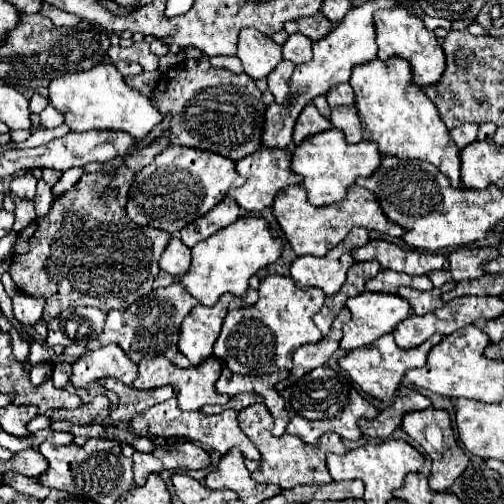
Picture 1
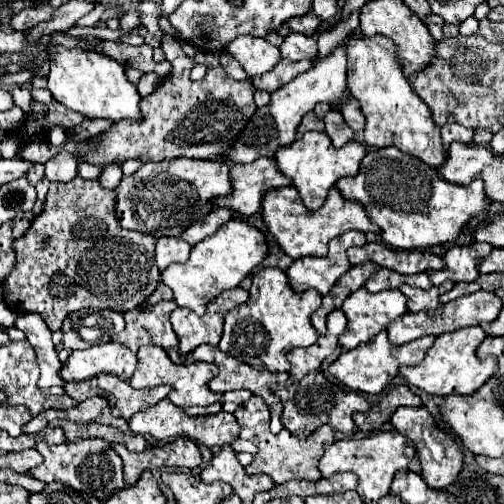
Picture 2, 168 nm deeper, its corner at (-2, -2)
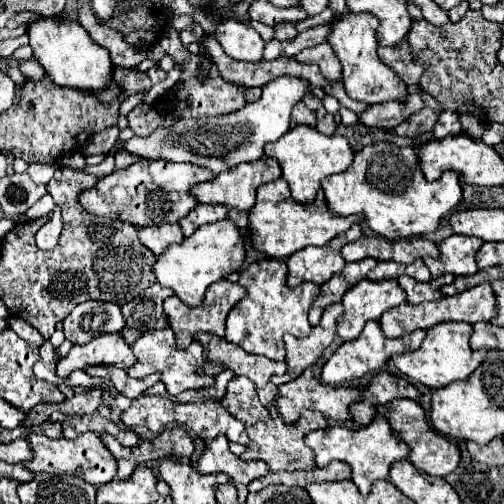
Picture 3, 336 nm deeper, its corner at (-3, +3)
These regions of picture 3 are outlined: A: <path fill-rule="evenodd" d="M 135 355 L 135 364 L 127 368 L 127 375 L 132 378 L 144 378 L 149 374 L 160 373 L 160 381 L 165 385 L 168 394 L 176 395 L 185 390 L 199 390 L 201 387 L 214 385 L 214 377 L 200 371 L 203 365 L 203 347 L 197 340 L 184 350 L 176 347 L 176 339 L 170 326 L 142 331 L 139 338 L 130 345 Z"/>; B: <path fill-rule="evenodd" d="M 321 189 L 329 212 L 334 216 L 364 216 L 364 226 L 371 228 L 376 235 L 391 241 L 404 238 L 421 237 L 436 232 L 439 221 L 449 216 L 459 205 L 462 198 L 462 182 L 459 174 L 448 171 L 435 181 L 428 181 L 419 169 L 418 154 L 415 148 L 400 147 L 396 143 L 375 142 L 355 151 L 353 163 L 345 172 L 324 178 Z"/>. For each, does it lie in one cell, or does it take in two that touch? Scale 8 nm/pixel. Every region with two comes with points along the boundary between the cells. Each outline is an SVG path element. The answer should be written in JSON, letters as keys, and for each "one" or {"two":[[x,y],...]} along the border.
{"A":"one","B":"one"}

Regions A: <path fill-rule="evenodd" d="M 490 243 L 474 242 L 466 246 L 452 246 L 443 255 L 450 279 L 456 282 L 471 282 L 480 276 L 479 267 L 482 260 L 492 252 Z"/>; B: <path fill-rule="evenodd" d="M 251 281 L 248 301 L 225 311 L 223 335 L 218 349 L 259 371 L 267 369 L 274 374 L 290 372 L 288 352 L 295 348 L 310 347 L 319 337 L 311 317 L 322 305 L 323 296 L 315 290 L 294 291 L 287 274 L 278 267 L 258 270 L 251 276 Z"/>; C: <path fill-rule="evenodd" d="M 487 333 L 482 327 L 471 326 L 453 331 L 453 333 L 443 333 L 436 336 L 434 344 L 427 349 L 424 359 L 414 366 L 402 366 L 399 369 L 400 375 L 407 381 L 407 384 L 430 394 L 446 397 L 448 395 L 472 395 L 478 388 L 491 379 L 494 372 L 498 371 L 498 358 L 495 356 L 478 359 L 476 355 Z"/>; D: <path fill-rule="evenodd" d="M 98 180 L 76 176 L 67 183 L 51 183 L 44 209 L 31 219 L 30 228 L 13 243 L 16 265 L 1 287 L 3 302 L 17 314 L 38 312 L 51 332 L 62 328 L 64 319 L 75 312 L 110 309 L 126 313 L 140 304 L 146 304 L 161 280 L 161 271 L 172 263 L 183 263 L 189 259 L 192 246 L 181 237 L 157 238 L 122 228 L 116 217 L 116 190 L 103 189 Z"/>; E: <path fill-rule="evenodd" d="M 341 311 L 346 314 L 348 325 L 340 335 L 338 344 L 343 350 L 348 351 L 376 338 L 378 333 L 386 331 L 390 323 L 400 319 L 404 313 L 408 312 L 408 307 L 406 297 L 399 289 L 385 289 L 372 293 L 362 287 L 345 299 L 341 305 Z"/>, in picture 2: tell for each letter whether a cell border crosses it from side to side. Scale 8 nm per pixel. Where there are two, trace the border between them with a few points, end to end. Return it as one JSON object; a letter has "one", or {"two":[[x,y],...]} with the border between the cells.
{"A":"one","B":"one","C":"one","D":{"two":[[157,238],[154,243],[154,262],[160,271]]},"E":"one"}

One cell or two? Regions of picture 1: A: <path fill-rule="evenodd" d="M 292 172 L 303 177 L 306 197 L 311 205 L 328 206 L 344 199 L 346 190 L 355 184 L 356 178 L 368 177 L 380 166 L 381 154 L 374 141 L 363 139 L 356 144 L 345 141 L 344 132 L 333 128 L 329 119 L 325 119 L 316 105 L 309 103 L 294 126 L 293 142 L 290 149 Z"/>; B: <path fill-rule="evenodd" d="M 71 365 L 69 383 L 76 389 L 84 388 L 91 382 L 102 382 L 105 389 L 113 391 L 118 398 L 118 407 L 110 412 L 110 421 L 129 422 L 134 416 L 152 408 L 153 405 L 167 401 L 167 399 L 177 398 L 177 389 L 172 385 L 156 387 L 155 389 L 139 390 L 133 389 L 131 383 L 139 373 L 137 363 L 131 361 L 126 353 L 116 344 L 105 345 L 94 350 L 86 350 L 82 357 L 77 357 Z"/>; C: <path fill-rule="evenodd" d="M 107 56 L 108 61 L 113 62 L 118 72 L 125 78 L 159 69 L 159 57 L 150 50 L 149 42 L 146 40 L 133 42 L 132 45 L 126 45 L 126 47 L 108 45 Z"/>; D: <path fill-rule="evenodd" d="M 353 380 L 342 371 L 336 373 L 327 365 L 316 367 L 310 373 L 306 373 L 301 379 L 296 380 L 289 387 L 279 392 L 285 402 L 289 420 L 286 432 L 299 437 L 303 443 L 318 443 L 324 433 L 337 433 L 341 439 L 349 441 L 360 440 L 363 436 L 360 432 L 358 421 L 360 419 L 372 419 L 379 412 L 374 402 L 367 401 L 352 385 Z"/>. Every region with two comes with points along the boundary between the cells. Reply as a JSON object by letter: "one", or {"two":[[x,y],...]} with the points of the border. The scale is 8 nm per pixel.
{"A":{"two":[[332,128],[330,127],[321,132],[311,134],[292,146]]},"B":{"two":[[101,381],[107,377],[112,377],[130,384]]},"C":{"two":[[115,64],[119,60],[134,61],[142,67],[143,71]]},"D":"one"}

